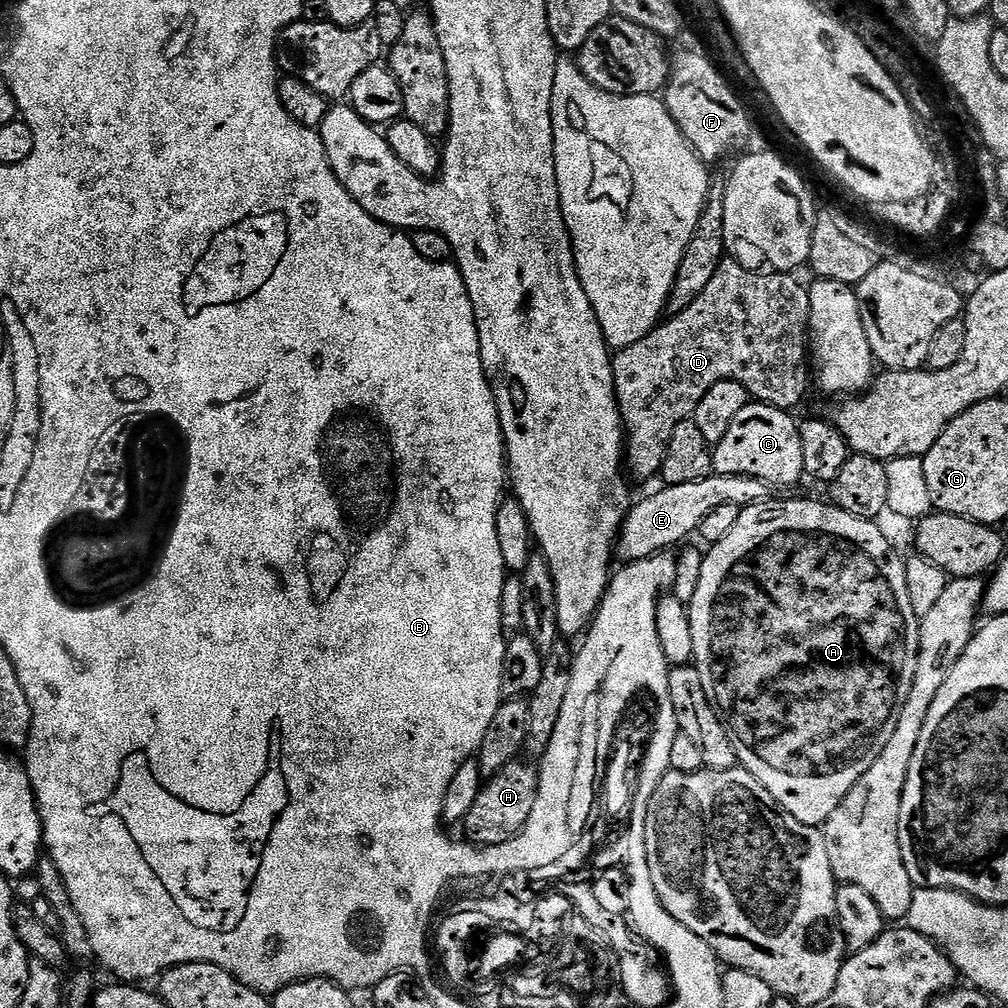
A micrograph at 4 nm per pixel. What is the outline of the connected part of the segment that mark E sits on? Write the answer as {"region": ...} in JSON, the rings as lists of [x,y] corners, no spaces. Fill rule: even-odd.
{"region":[[[715,474],[706,477],[698,482],[682,482],[681,484],[670,484],[661,487],[661,492],[656,492],[653,496],[648,496],[645,500],[637,499],[628,510],[628,516],[624,519],[624,524],[620,528],[620,535],[616,537],[614,549],[617,557],[621,556],[621,561],[641,560],[650,558],[656,552],[666,552],[683,545],[688,535],[699,533],[702,518],[710,514],[718,506],[726,506],[726,502],[734,502],[734,506],[740,509],[757,504],[769,499],[770,488],[763,480],[750,478],[749,476],[717,476]]]}

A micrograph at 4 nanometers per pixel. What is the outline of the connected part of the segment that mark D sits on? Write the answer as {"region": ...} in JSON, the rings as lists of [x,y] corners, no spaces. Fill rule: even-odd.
{"region":[[[726,258],[718,266],[714,278],[710,278],[706,290],[702,290],[702,294],[698,294],[698,298],[694,298],[694,302],[690,306],[686,306],[686,310],[682,310],[682,314],[665,319],[663,323],[653,328],[650,334],[646,334],[646,338],[642,338],[642,342],[634,342],[634,346],[619,349],[612,356],[612,376],[616,379],[616,402],[620,406],[620,418],[623,427],[626,429],[626,468],[633,481],[635,481],[634,479],[648,480],[651,476],[659,477],[661,475],[666,450],[670,446],[670,434],[674,434],[674,429],[682,421],[695,417],[698,402],[702,402],[706,390],[710,390],[710,386],[714,386],[714,382],[722,382],[723,380],[742,382],[742,386],[746,386],[749,397],[753,401],[769,404],[775,408],[796,410],[796,407],[803,402],[804,395],[808,392],[808,384],[810,388],[808,315],[811,308],[810,298],[808,297],[809,289],[804,284],[803,286],[800,285],[795,280],[796,278],[792,274],[771,270],[751,272],[741,266],[737,260]]]}

